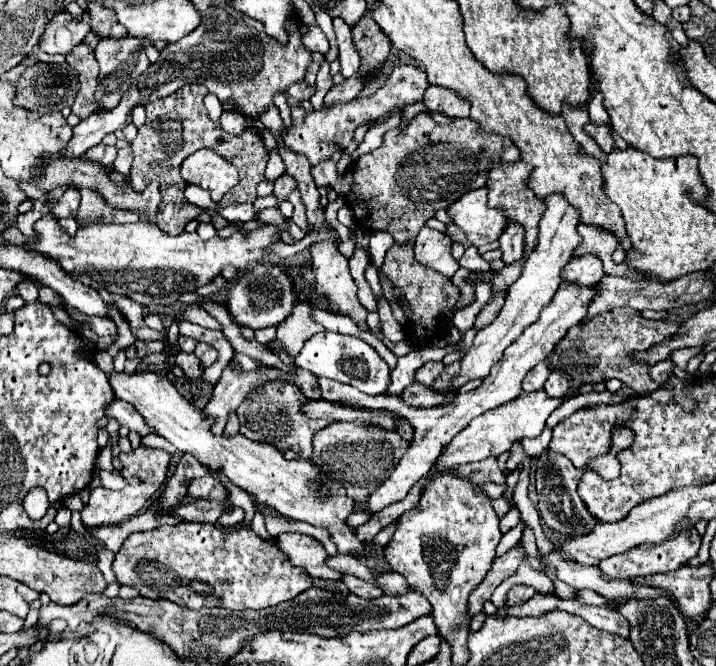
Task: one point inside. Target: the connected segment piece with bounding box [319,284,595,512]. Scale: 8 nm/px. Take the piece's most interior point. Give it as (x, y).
(432, 429)

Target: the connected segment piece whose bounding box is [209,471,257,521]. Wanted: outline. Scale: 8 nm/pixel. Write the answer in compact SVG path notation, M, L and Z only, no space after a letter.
M209 471L209 474L214 478L218 477L220 479L222 484L230 493L230 499L233 505L242 508L245 512L244 519L246 521L251 521L257 510L251 502L249 495L238 486L235 486L225 475L217 475L212 471Z

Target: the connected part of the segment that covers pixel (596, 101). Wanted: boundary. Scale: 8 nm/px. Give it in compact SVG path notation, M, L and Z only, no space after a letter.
M595 92L587 104L587 110L589 110L589 118L591 118L591 124L609 124L609 114L605 112L603 108L603 96L599 92Z

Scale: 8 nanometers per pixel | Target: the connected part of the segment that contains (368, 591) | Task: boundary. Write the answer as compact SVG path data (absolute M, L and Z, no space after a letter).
M341 574L341 582L349 588L349 592L357 594L359 598L371 600L371 598L381 596L381 590L379 590L377 586L365 582L365 580L361 580L361 578L355 578L355 576L351 576L351 574Z

